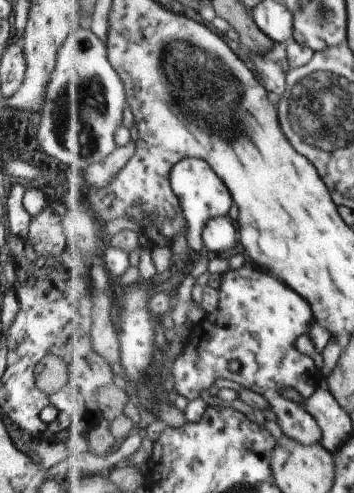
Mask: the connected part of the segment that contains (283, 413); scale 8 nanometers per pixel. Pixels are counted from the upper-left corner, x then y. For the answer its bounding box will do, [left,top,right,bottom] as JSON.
[173,263,334,446]

